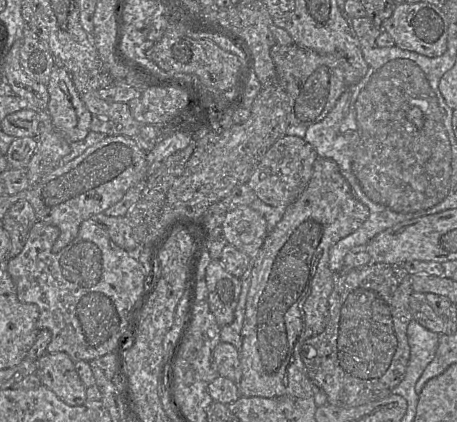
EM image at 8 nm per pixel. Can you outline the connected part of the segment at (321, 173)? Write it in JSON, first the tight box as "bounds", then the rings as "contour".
{"bounds":[238,157,368,398],"contour":[[[317,157],[306,188],[286,207],[283,217],[268,233],[252,261],[250,288],[241,331],[242,377],[238,383],[241,396],[310,398],[317,394],[317,387],[308,377],[302,361],[302,344],[308,338],[322,333],[329,320],[328,299],[336,280],[336,274],[329,267],[330,248],[357,230],[368,216],[368,207],[354,196],[338,164],[332,159]]]}

